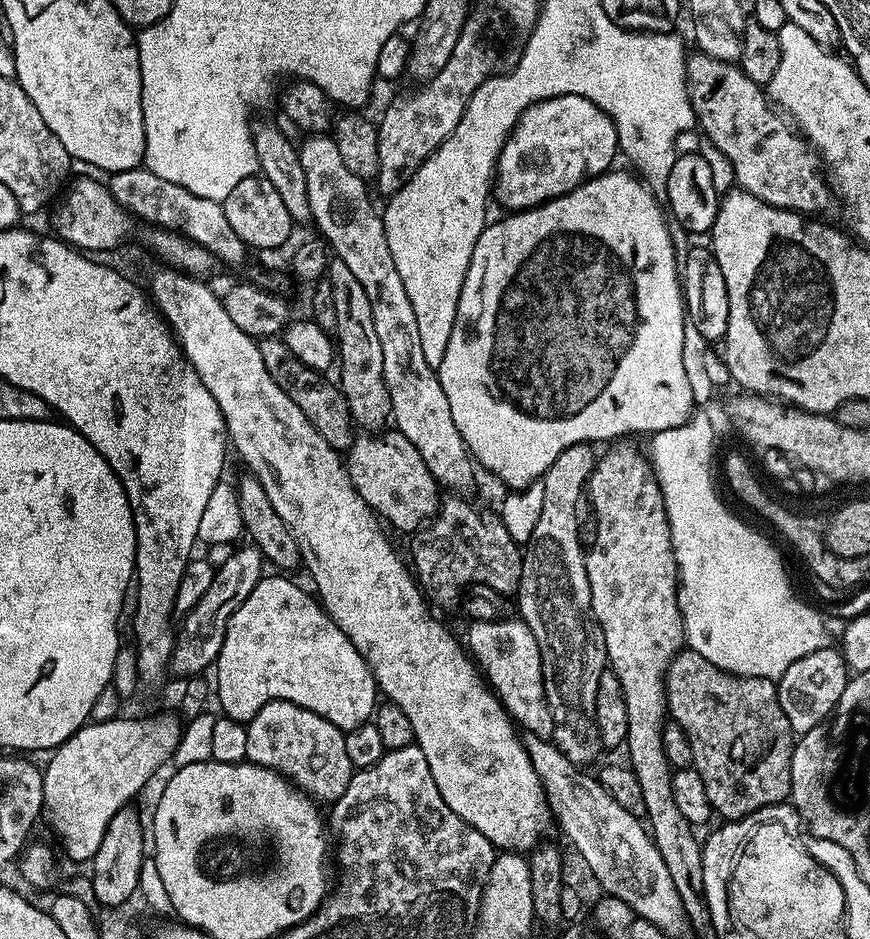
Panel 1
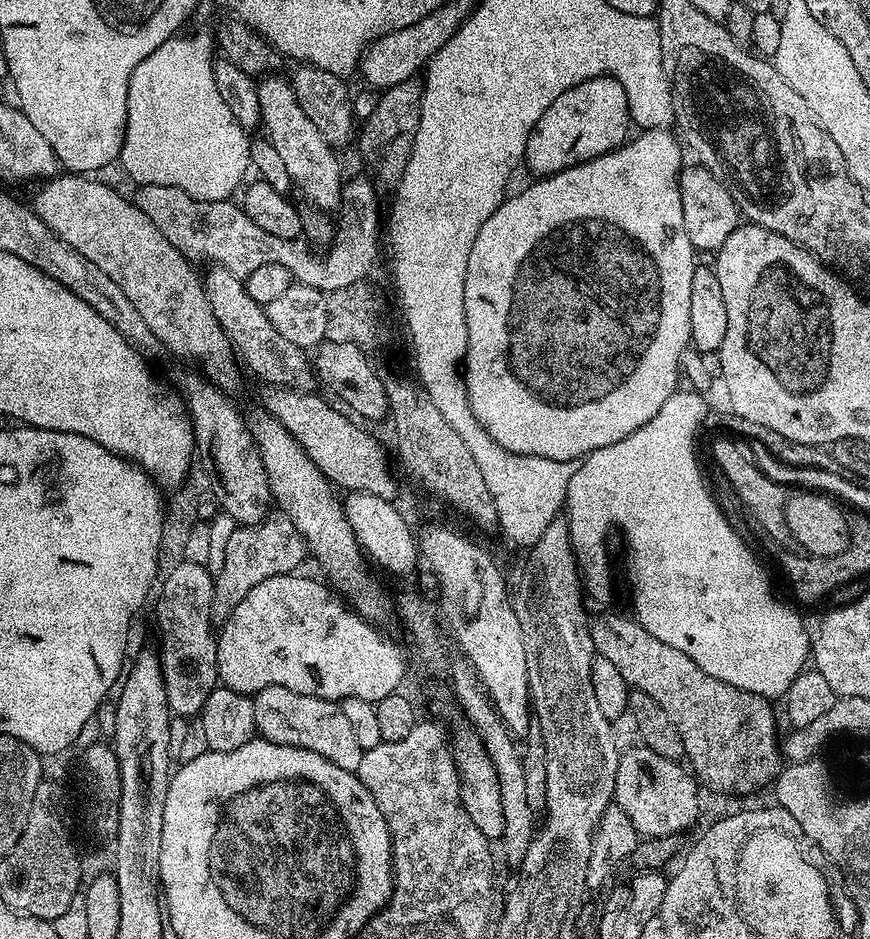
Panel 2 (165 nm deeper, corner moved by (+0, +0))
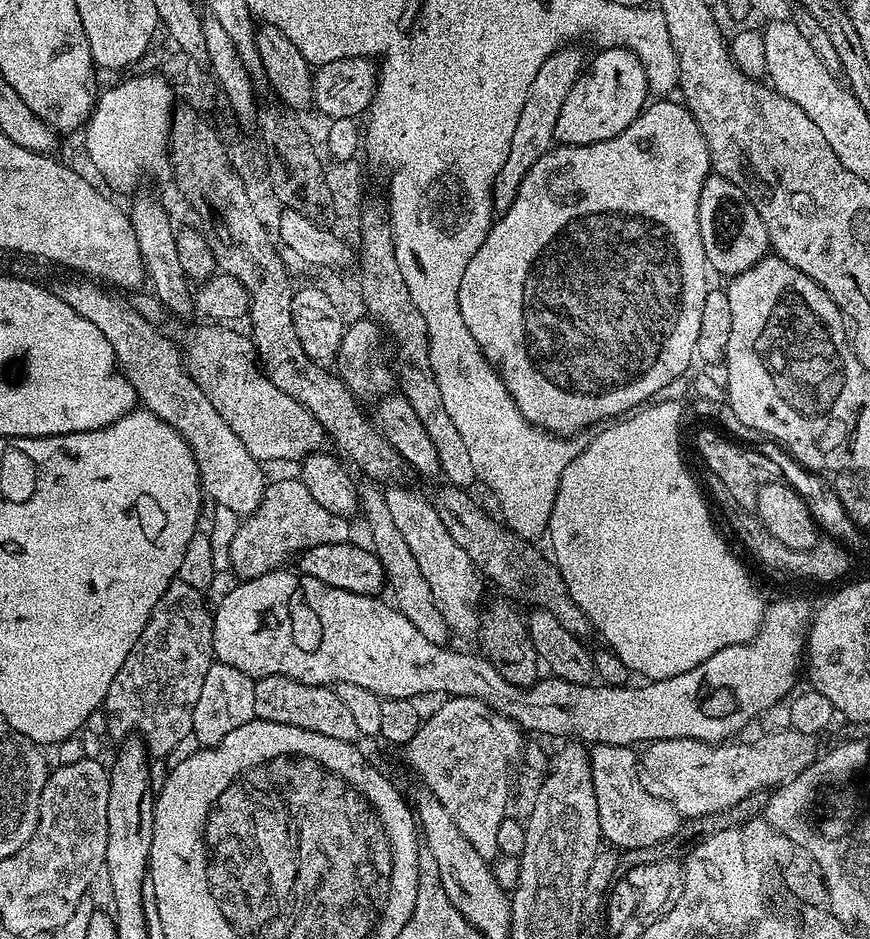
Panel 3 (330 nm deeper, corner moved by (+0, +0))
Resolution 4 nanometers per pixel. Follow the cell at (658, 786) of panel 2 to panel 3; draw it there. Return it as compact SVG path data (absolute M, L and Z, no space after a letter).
M613 744L595 745L590 752L600 834L616 850L645 848L666 842L666 838L673 836L682 823L680 812L667 798L660 794L655 796L650 789L644 788L640 781L641 765L637 753L635 756L632 752L635 751L629 746Z

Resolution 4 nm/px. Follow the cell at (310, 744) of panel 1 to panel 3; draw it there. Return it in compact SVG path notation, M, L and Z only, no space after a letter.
M261 676L256 680L254 686L254 710L257 720L269 720L279 724L298 726L302 730L310 730L314 734L326 734L326 738L338 738L347 744L361 739L360 731L354 722L354 717L350 714L350 709L338 699L335 687L332 686L307 684L285 676Z

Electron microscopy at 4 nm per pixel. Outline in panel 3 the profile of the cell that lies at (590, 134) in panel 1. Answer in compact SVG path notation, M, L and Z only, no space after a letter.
M600 48L597 56L587 61L586 70L574 82L570 94L566 94L566 102L562 102L562 110L558 114L558 123L554 126L554 141L557 145L577 148L590 146L594 142L606 142L626 130L630 122L634 122L643 113L650 100L646 70L629 48Z

